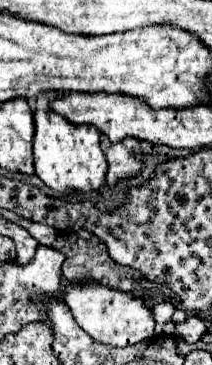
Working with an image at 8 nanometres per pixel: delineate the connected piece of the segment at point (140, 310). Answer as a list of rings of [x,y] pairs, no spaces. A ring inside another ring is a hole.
[[[88,284],[88,286],[66,286],[64,300],[70,306],[78,326],[102,344],[124,348],[154,336],[154,318],[150,318],[150,306],[132,294],[106,286]]]

